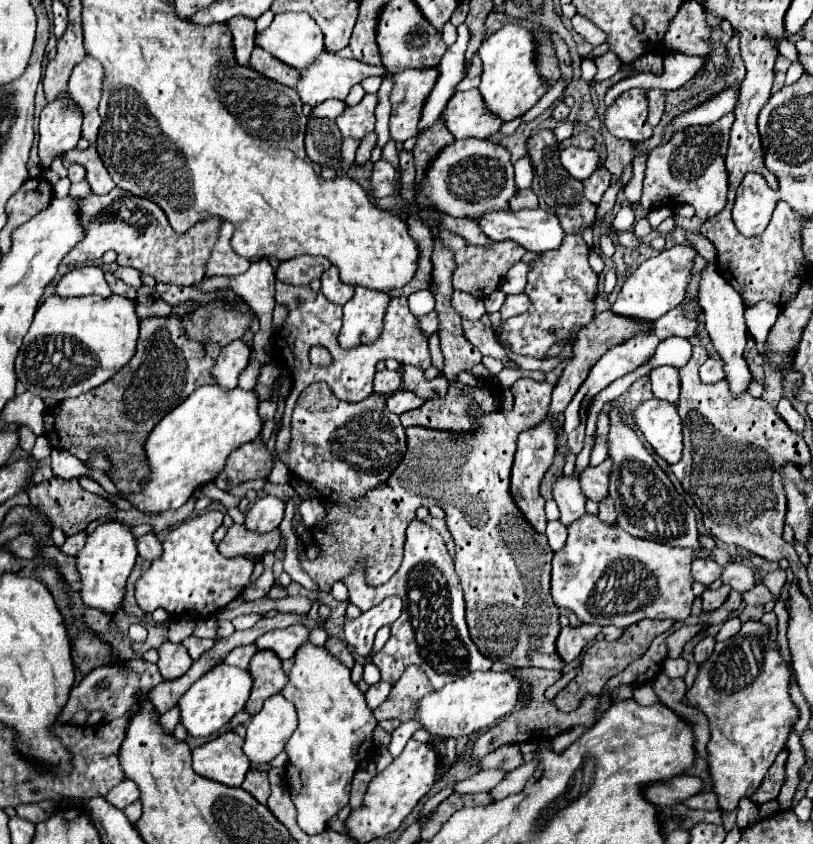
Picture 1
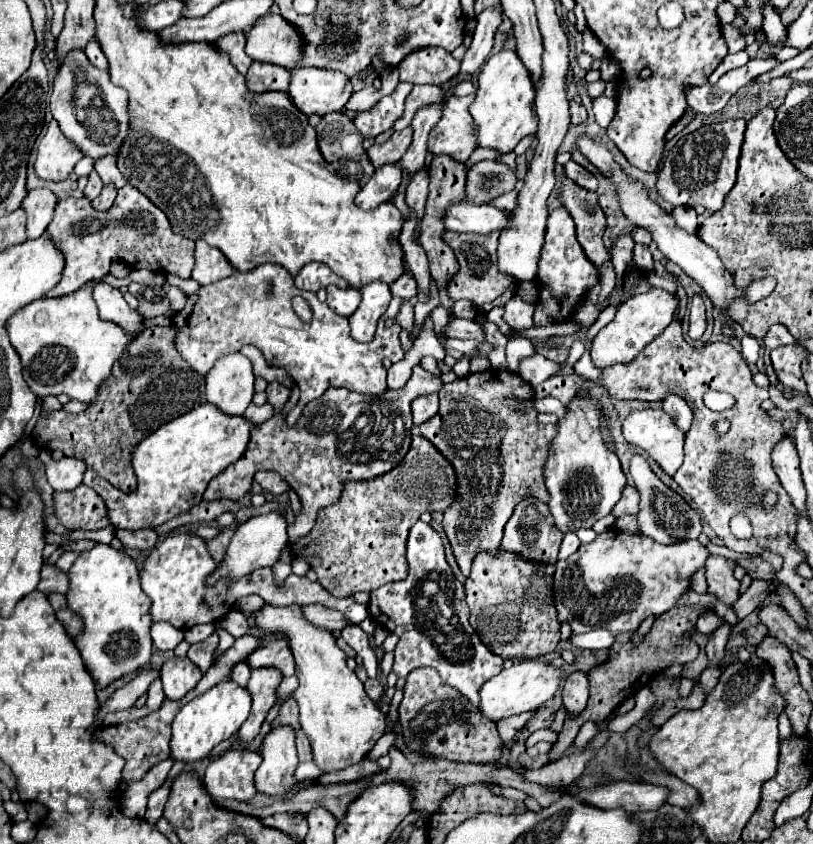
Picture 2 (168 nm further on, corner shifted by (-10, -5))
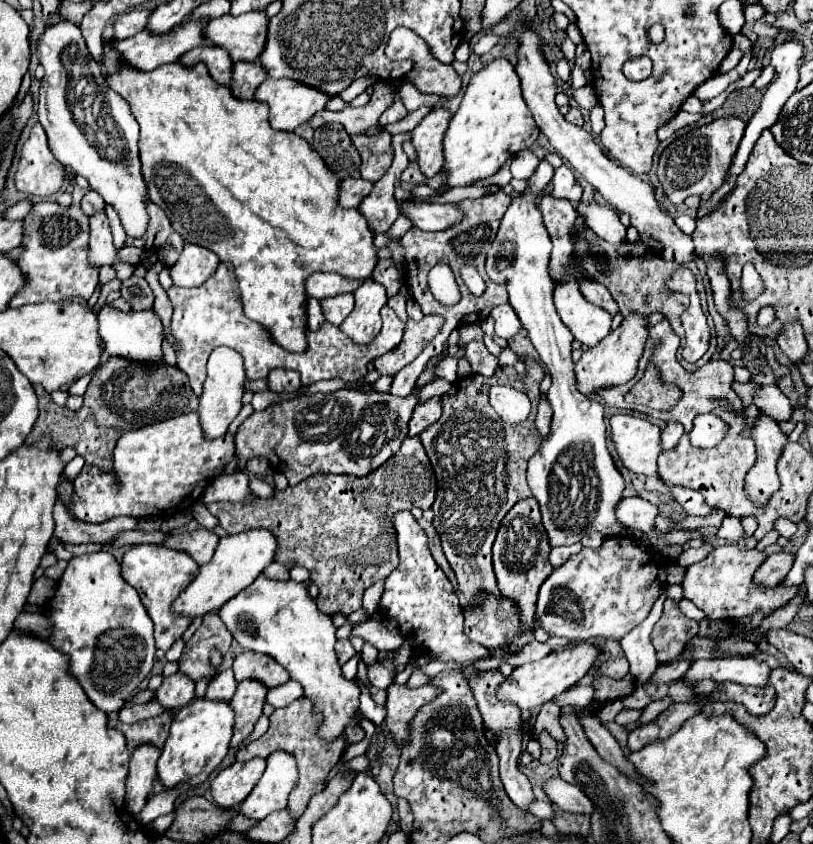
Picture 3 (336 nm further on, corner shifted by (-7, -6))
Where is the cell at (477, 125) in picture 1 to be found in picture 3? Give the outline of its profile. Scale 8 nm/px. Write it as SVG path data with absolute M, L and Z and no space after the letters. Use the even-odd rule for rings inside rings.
M433 109L429 115L421 119L421 123L413 129L413 145L417 149L417 163L423 175L433 177L443 169L443 137L449 127L453 113L449 109Z

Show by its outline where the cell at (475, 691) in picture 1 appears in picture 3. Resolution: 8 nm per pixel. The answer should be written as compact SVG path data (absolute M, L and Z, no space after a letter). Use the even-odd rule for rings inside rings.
M575 643L567 649L559 649L559 651L551 651L547 657L533 661L533 663L525 663L513 669L513 673L497 687L495 697L499 701L509 701L513 705L517 705L521 711L539 707L547 701L551 701L553 697L557 697L559 693L563 693L565 689L569 689L571 685L575 685L587 671L591 665L595 665L599 655L599 649L591 643Z

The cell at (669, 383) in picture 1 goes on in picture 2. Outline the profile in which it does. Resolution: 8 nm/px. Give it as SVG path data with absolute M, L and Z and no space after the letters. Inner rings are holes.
M670 394L670 396L662 402L662 408L670 414L670 418L674 418L674 424L676 424L682 432L688 432L690 422L692 422L692 410L690 410L690 406L686 404L686 400L682 400L682 398L676 396L676 394Z

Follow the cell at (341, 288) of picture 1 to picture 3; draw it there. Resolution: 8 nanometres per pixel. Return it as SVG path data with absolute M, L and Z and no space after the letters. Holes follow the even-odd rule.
M353 293L321 299L321 309L329 323L341 325L345 321L345 317L353 311Z

